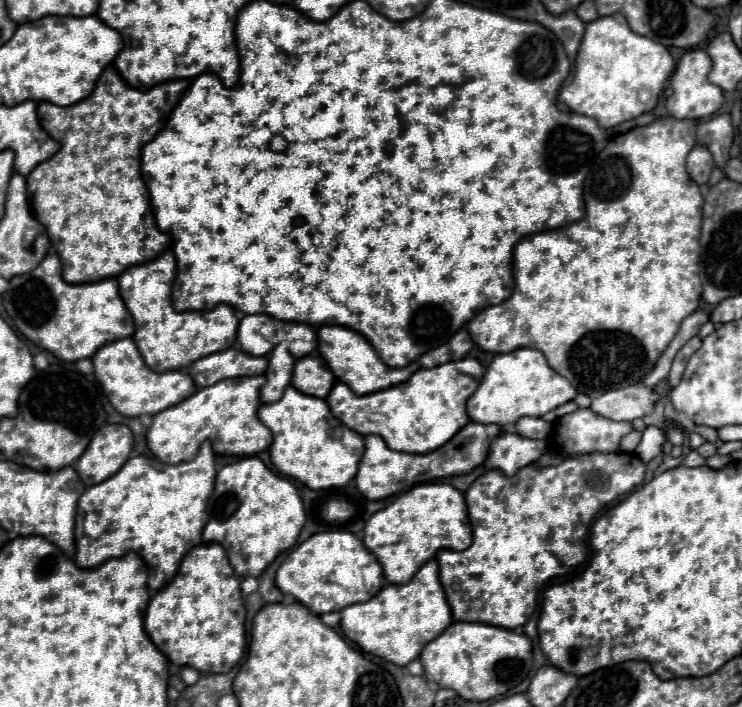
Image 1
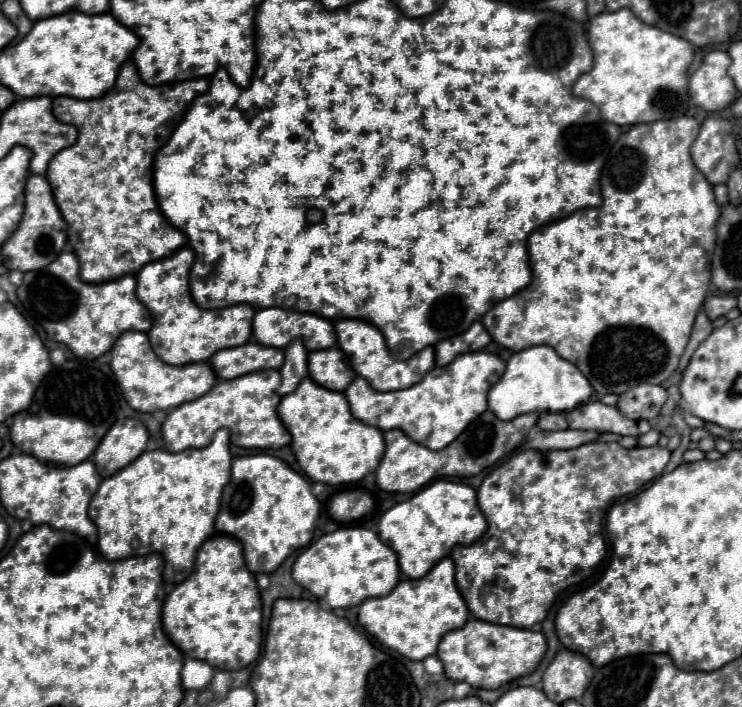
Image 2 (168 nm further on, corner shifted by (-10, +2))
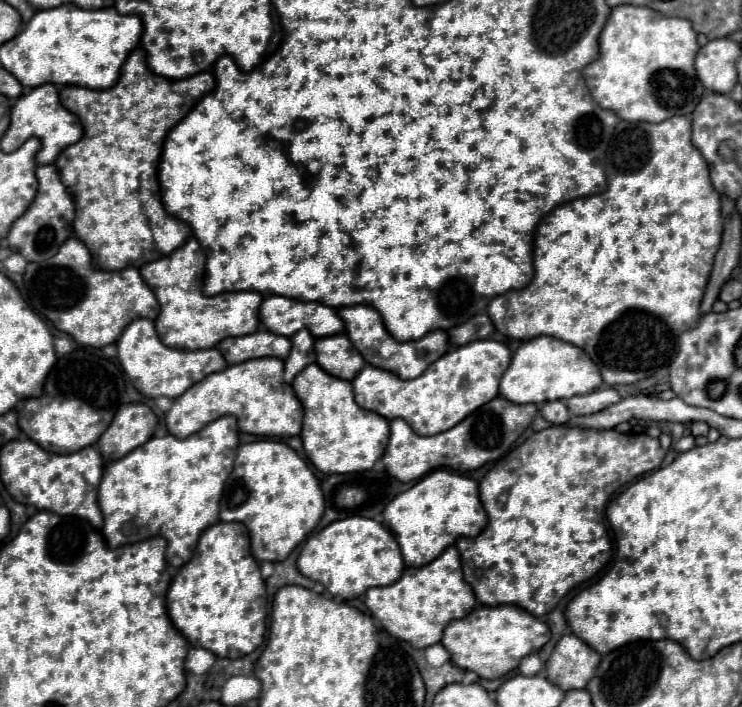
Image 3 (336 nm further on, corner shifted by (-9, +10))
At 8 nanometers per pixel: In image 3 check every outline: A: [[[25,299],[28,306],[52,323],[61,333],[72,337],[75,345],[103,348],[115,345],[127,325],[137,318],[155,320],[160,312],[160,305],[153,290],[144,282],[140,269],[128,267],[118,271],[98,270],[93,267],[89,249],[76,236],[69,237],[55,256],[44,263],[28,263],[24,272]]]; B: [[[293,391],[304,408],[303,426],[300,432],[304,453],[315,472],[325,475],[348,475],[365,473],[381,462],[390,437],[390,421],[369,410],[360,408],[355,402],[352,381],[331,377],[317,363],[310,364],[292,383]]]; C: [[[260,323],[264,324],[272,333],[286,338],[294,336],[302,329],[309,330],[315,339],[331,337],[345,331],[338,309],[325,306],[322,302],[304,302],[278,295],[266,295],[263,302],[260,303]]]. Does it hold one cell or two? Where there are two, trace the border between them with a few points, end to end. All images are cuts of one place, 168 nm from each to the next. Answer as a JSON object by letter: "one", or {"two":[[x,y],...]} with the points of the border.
{"A":"one","B":"one","C":"one"}

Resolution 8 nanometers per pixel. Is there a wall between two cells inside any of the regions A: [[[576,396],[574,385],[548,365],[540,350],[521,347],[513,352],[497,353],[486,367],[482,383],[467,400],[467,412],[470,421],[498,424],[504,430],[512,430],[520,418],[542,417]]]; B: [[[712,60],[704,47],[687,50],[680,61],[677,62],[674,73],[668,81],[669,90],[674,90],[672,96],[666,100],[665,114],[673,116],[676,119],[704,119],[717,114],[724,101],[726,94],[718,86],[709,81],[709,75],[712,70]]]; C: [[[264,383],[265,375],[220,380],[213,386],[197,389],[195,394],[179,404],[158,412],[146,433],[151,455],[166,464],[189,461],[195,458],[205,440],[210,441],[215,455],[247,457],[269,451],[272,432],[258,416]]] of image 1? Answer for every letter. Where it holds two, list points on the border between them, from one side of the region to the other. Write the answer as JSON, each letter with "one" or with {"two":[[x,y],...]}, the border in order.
{"A":"one","B":"one","C":"one"}

